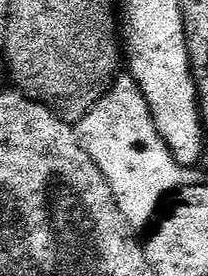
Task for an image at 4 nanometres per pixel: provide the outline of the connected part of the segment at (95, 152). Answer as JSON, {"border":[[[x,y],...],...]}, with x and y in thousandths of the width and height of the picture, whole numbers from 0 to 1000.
{"border":[[[572,275],[442,402],[370,442],[365,464],[404,547],[423,547],[500,649],[519,649],[596,793],[630,822],[716,819],[745,797],[760,739],[880,667],[885,612],[817,558],[769,475],[750,475],[712,373],[639,279]]]}

